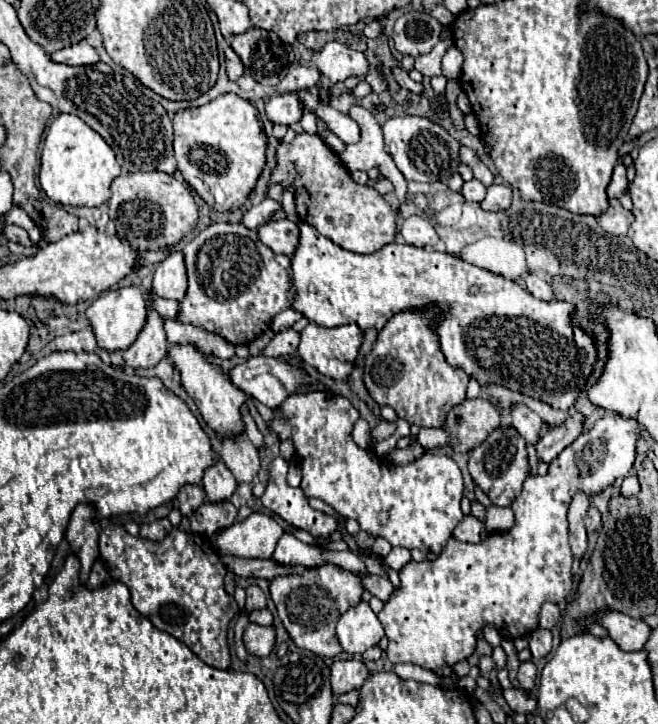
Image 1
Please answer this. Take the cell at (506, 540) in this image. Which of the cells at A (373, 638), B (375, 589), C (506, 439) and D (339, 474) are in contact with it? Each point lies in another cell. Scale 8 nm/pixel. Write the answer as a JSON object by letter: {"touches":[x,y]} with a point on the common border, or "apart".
{"A":{"touches":[381,624]},"B":{"touches":[390,595]},"C":{"touches":[520,491]},"D":{"touches":[444,545]}}

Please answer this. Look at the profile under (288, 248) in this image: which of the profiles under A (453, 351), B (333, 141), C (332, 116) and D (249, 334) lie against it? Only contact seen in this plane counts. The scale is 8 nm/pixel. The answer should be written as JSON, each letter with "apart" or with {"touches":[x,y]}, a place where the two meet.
{"A":{"touches":[298,240]},"B":"apart","C":"apart","D":{"touches":[264,243]}}

